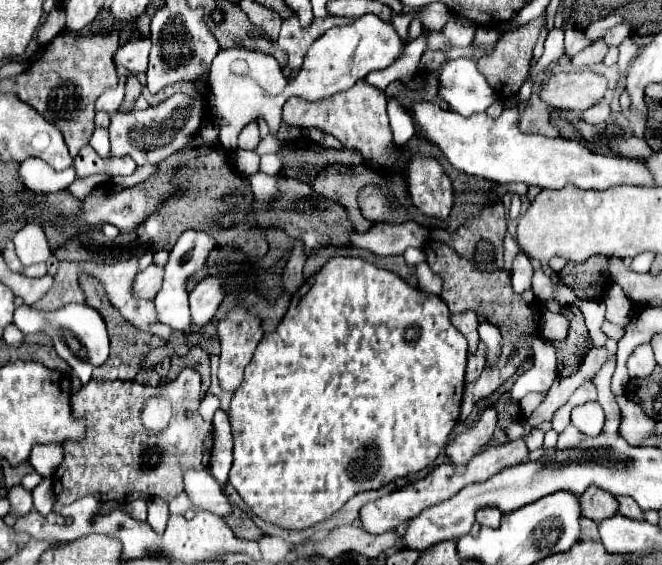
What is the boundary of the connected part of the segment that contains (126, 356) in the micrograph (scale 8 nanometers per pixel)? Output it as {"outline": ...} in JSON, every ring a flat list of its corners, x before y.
{"outline":[[83,274,79,280,81,280,81,290,83,290,85,298,87,298,87,304,89,304,91,308,95,308,95,310,103,316,103,320,105,320,105,324,107,324,107,330,109,330,109,338,111,338,111,354,109,354,107,362,105,362,103,366,99,366,99,374,101,374,101,376,99,376,97,380,133,380,135,374,141,370,141,362,143,362,145,354,147,354,149,350,153,350,153,348,163,346,165,340,159,338,159,336,155,336,155,334,143,332,143,330,135,328,133,324,129,324,129,322,111,306,111,302,109,302,107,296,105,296,105,290,103,290,101,282,97,282,97,278,93,278,91,274]]}

